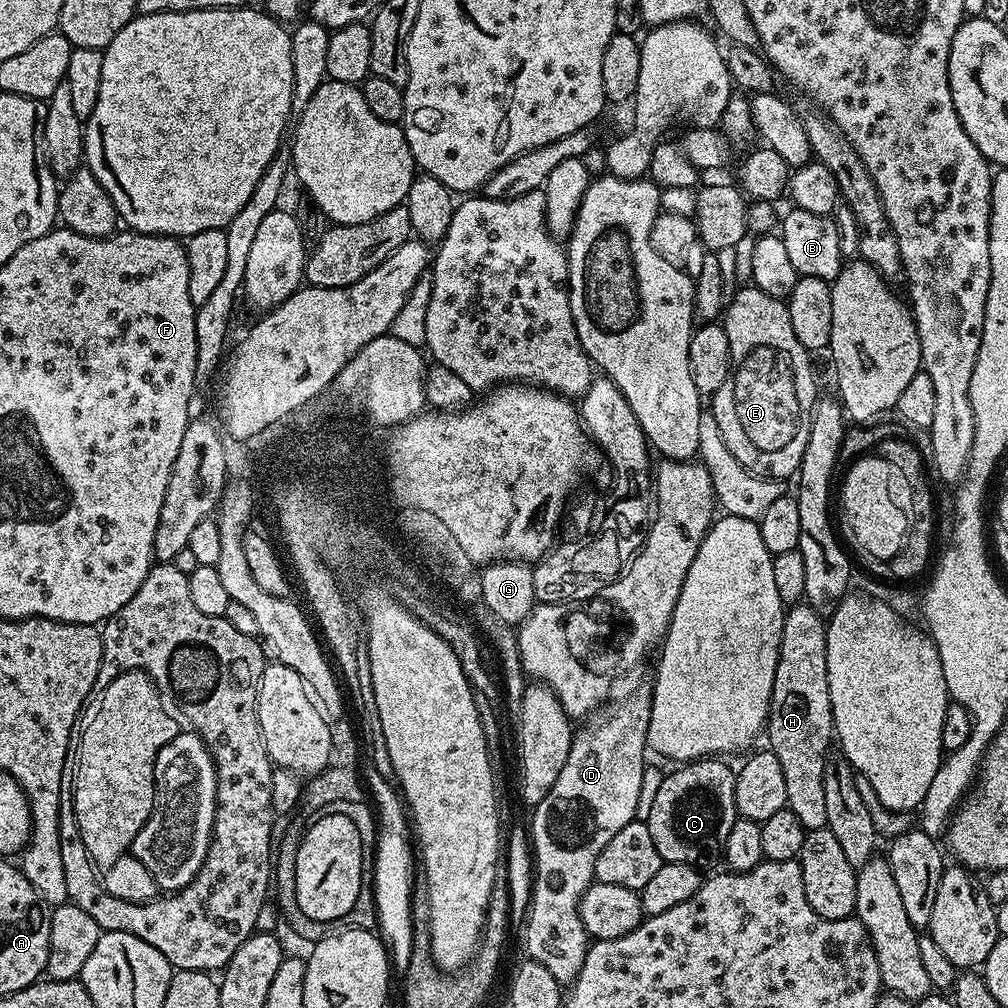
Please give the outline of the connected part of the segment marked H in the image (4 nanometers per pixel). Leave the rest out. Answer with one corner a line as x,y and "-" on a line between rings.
807,602
793,604
785,611
766,725
766,737
772,743
770,750
782,762
786,778
786,806
808,832
828,826
824,771
830,755
828,747
834,744
834,729
826,670
827,633
822,612

